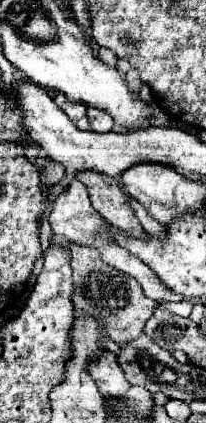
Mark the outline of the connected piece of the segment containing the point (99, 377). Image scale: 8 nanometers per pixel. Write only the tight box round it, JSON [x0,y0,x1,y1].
[93,353,131,399]

